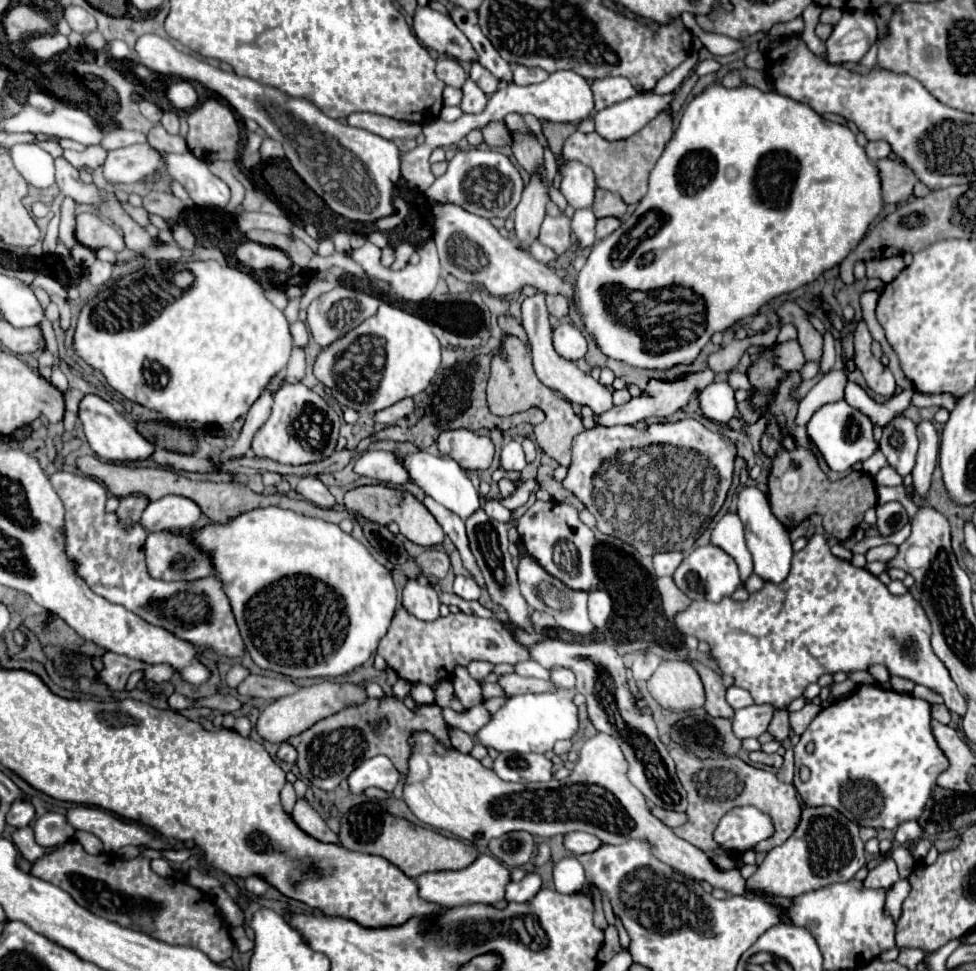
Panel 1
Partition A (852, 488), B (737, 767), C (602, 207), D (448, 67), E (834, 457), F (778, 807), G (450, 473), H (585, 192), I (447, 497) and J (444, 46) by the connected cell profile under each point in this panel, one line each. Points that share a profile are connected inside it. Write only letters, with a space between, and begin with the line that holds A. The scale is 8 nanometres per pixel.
A
B F
C
D
E
G I
H
J

